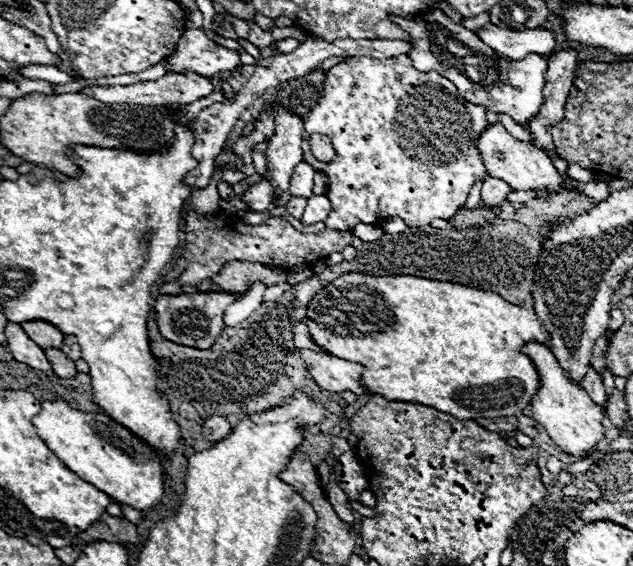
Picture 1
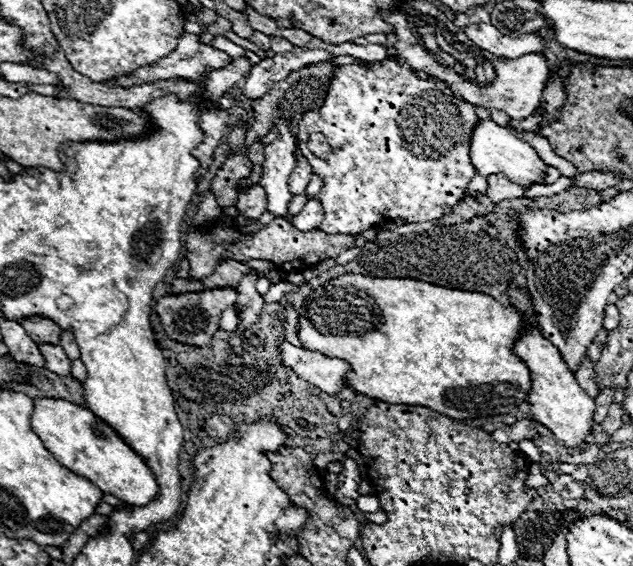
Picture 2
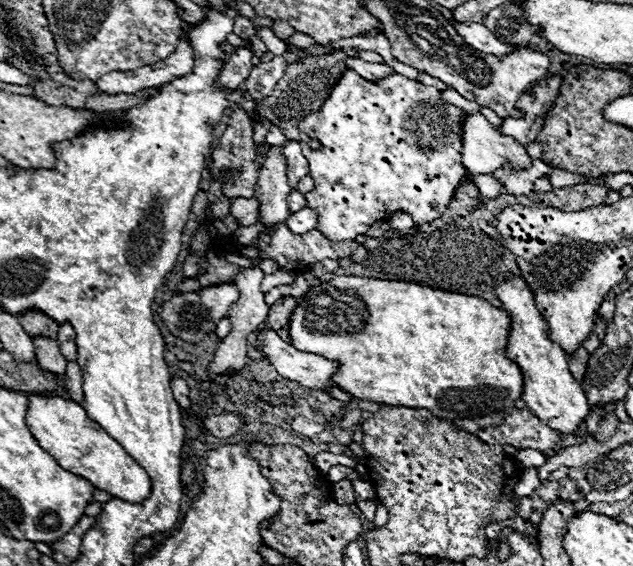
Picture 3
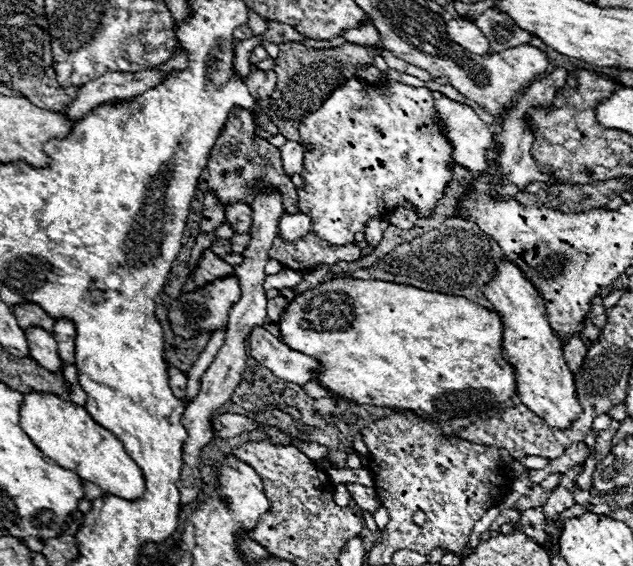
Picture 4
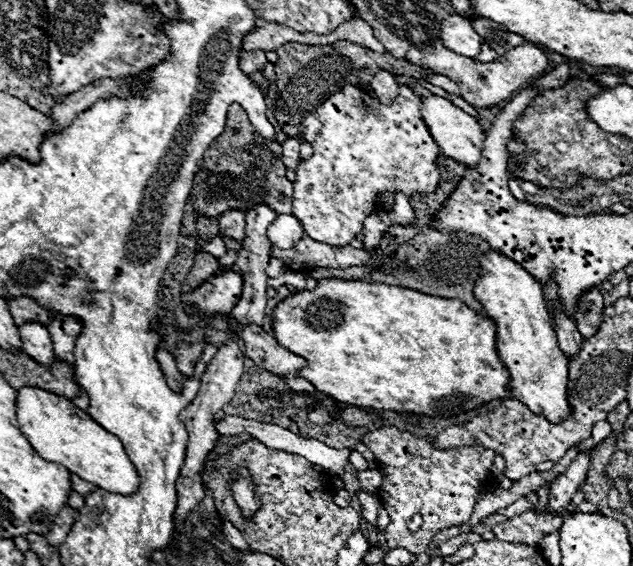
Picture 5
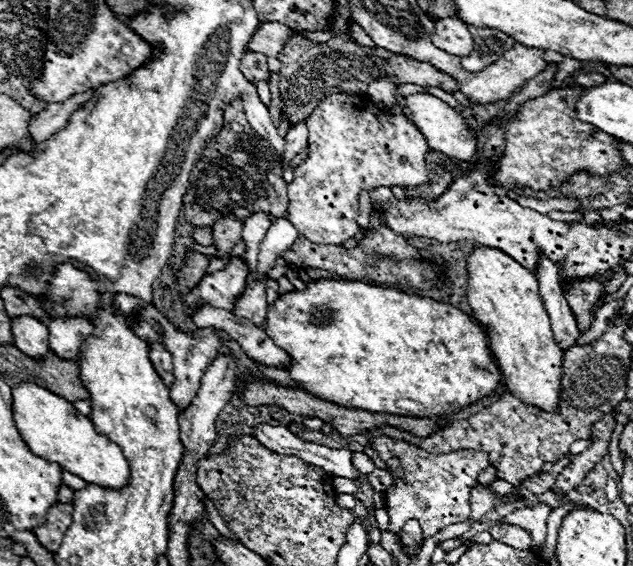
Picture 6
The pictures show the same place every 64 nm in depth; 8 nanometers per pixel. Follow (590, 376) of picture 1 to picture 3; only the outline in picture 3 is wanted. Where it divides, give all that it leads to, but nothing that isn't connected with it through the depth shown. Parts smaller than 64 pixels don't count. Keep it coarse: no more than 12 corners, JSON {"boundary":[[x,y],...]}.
{"boundary":[[584,346],[568,356],[568,368],[578,382],[584,378],[588,352]]}

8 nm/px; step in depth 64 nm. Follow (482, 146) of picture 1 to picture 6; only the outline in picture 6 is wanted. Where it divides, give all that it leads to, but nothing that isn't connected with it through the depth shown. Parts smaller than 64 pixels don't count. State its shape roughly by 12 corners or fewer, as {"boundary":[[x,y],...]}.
{"boundary":[[410,94],[404,112],[432,150],[470,160],[476,140],[454,108]]}

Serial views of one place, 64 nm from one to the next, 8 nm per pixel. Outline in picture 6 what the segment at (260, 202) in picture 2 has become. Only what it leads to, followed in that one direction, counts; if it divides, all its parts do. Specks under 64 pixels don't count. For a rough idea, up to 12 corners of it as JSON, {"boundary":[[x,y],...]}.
{"boundary":[[222,218],[212,226],[216,258],[232,256],[242,222]]}

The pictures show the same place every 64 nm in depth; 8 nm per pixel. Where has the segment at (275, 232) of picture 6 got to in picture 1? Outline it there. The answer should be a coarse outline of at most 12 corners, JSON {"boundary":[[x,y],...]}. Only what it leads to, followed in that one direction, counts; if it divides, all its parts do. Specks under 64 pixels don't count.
{"boundary":[[324,194],[308,198],[300,222],[324,222],[330,202]]}

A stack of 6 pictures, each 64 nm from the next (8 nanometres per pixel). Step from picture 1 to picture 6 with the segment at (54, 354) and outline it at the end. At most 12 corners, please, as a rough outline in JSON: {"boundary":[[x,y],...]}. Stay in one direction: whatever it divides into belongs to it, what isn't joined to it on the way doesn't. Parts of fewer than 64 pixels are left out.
{"boundary":[[32,316],[10,320],[14,346],[44,358],[48,330]]}

